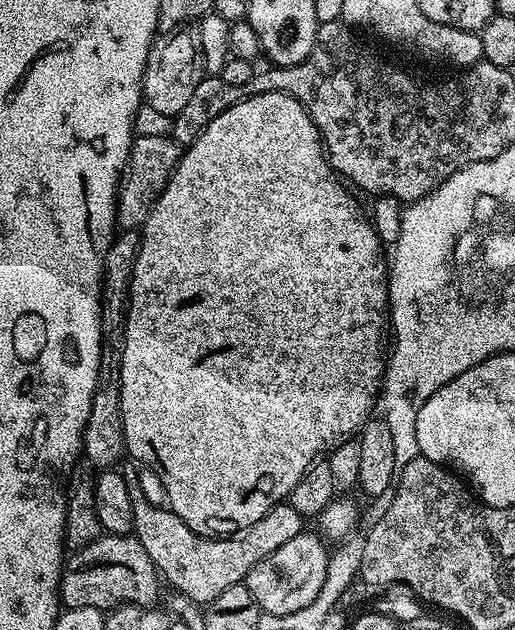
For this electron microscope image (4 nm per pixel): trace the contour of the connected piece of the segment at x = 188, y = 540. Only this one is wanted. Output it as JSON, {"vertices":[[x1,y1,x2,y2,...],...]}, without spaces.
{"vertices":[[128,462,119,469,122,478,126,478,126,490,130,490,130,506,134,506,134,526,132,532,142,542,142,550,150,554,150,562,154,562,156,571,165,581,168,580,177,588,183,599,197,605,206,606,230,590,230,586,243,584,247,581,250,570,258,566,278,546,290,542,305,527,306,520,298,514,287,502,275,504,270,511,262,514,254,526,223,538,199,536,171,508,148,501,144,488,140,485,141,469,135,463]]}

